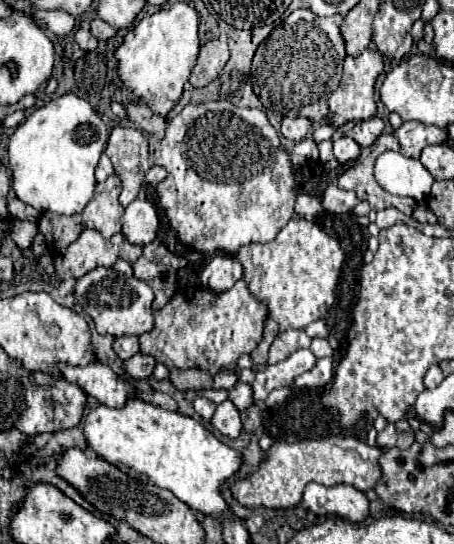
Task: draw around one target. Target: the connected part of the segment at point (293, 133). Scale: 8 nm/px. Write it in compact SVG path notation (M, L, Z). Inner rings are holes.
M283 118L283 122L281 122L281 134L293 142L303 140L307 136L309 128L311 128L309 118Z

